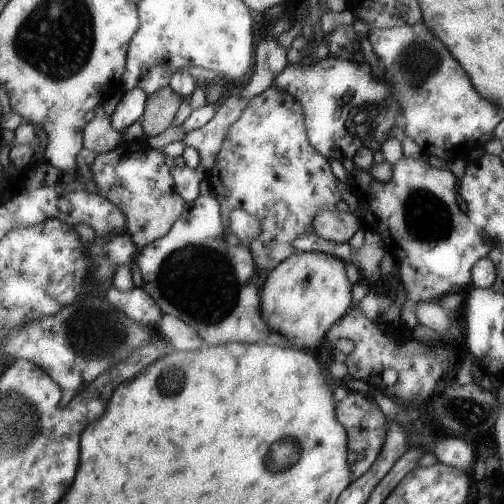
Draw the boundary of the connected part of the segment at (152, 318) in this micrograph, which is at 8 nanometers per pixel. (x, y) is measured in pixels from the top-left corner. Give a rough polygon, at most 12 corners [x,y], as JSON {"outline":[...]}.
{"outline":[[113,288],[107,300],[138,324],[156,325],[164,316],[143,290]]}

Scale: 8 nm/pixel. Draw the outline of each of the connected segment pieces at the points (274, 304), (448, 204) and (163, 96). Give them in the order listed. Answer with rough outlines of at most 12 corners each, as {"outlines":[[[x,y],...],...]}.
{"outlines":[[[295,251],[261,288],[266,324],[316,349],[350,308],[344,260]],[[400,158],[392,179],[357,167],[363,227],[398,260],[416,302],[473,284],[495,246],[456,202],[456,176]],[[168,85],[148,96],[140,119],[145,138],[172,125],[187,100]]]}

